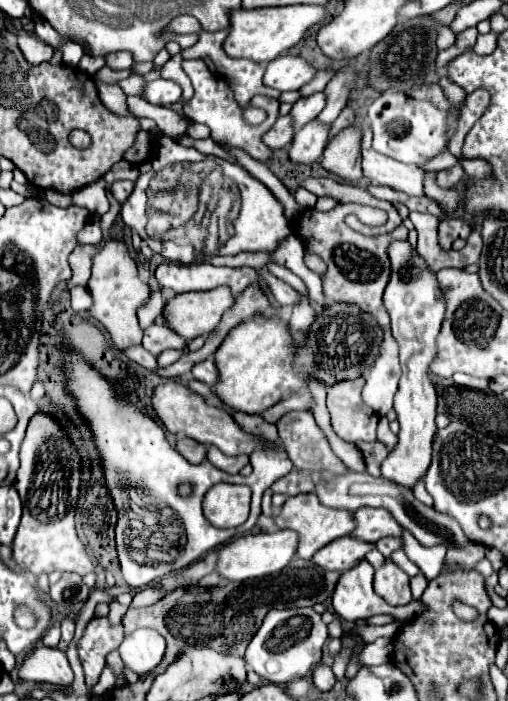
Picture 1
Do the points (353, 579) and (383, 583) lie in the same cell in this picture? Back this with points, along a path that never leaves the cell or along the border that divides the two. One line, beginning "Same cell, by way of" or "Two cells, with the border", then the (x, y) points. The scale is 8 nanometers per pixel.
Two cells, with the border (375, 569), (373, 587), (378, 596), (381, 596), (387, 603), (391, 603), (391, 605), (395, 607), (409, 604), (413, 599)

